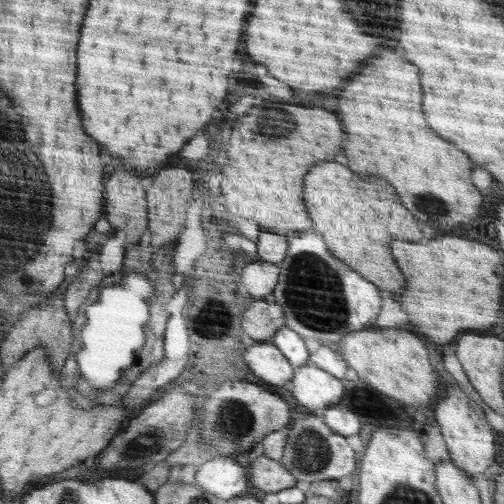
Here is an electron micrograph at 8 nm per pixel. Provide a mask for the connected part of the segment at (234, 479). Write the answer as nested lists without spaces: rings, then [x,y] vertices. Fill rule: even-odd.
[[[218,455],[198,467],[194,484],[203,492],[208,492],[208,495],[226,502],[244,492],[248,480],[245,468],[238,466],[230,457]]]

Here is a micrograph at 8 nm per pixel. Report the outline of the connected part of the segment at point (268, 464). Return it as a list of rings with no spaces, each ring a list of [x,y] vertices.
[[[264,455],[253,456],[248,473],[254,488],[266,493],[293,488],[294,484],[298,484],[295,476],[279,460]]]

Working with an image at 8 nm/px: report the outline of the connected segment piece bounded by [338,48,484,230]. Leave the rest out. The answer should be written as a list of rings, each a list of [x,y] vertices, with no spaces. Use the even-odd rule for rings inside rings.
[[[386,48],[376,54],[376,58],[368,58],[364,70],[352,76],[338,92],[338,110],[348,134],[344,150],[348,166],[352,166],[356,174],[388,178],[388,182],[400,190],[404,206],[430,228],[450,230],[464,226],[464,222],[480,218],[480,210],[484,210],[484,190],[470,182],[474,162],[428,128],[420,102],[420,72],[414,64]]]

